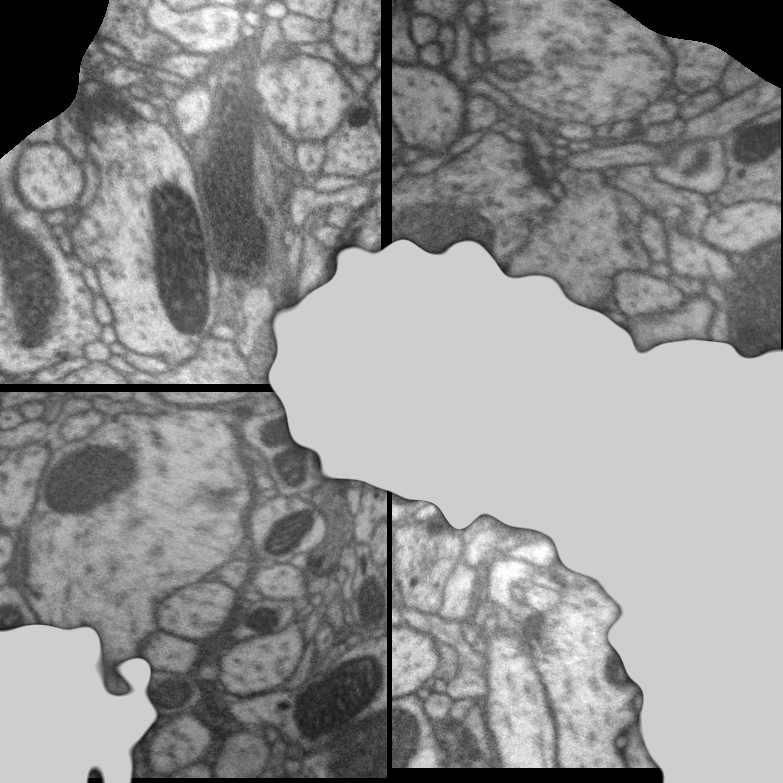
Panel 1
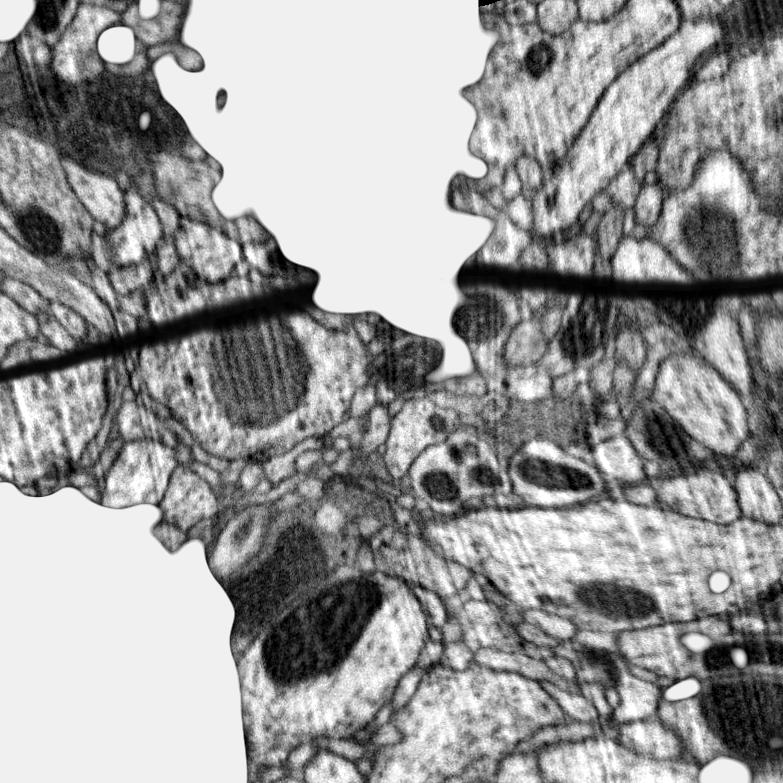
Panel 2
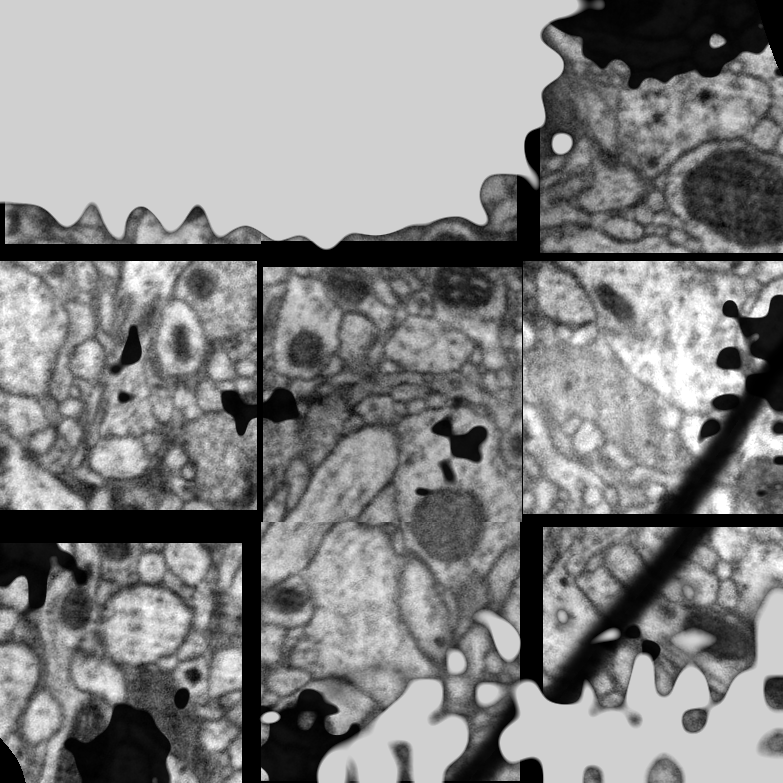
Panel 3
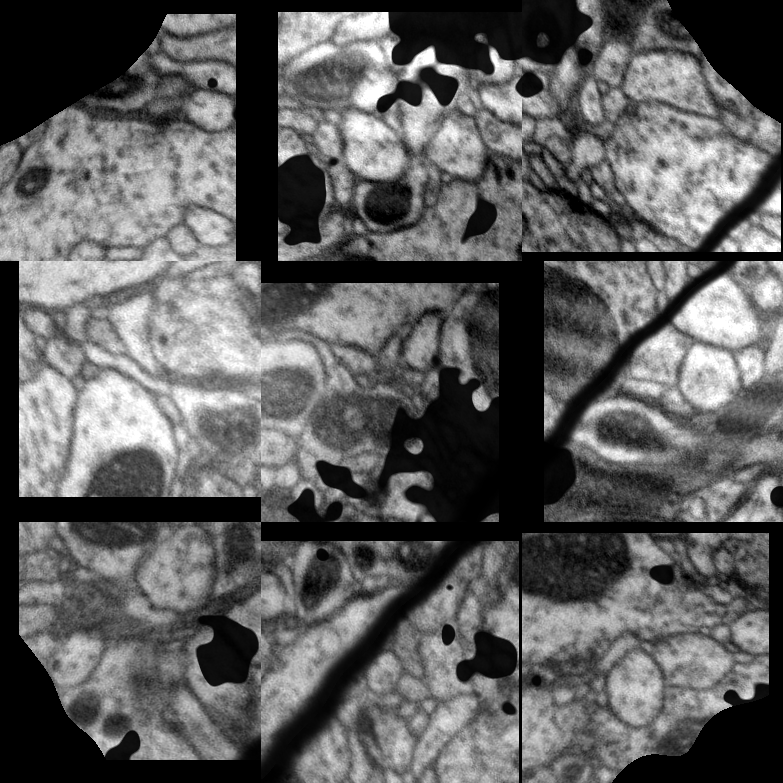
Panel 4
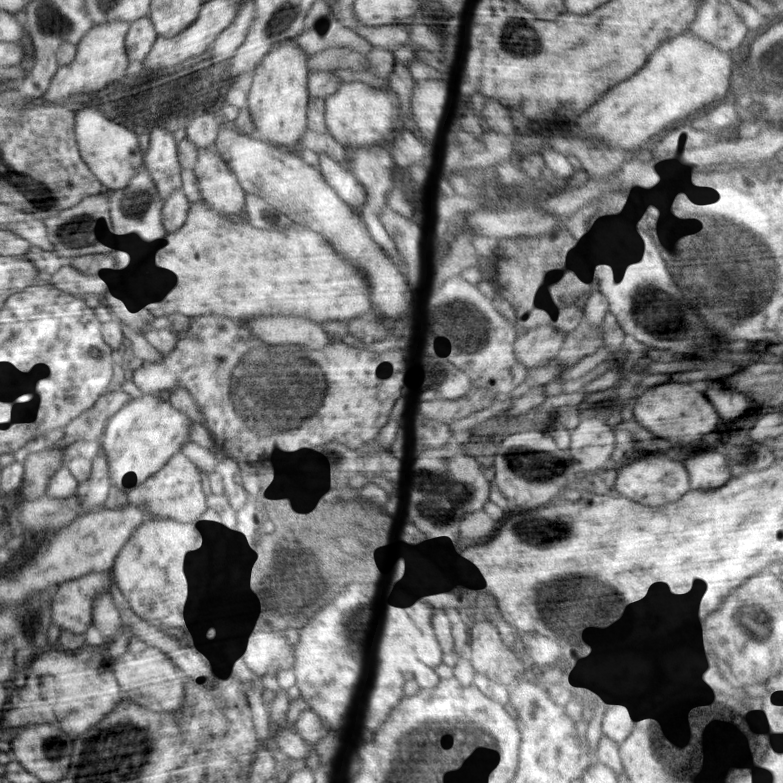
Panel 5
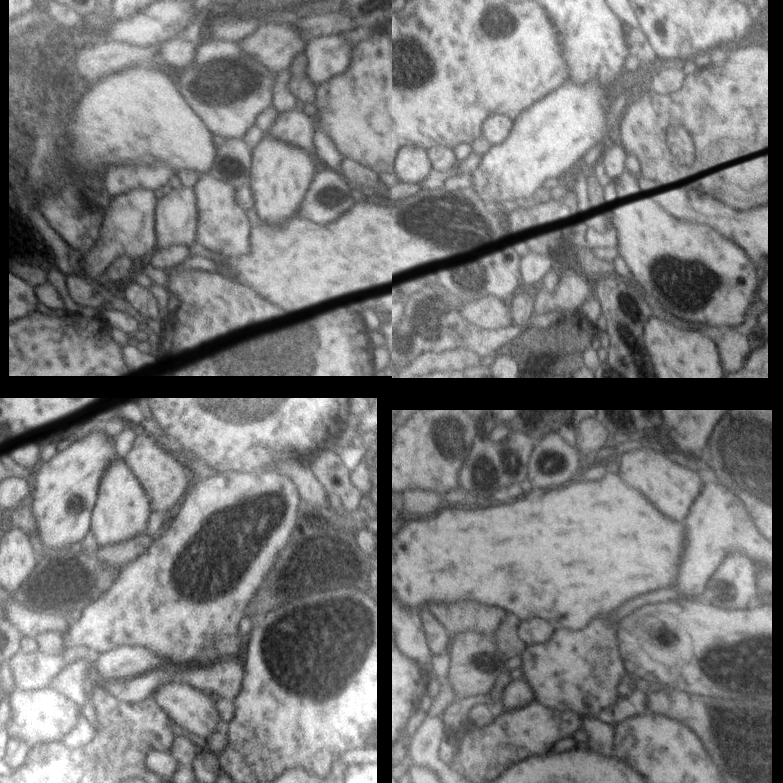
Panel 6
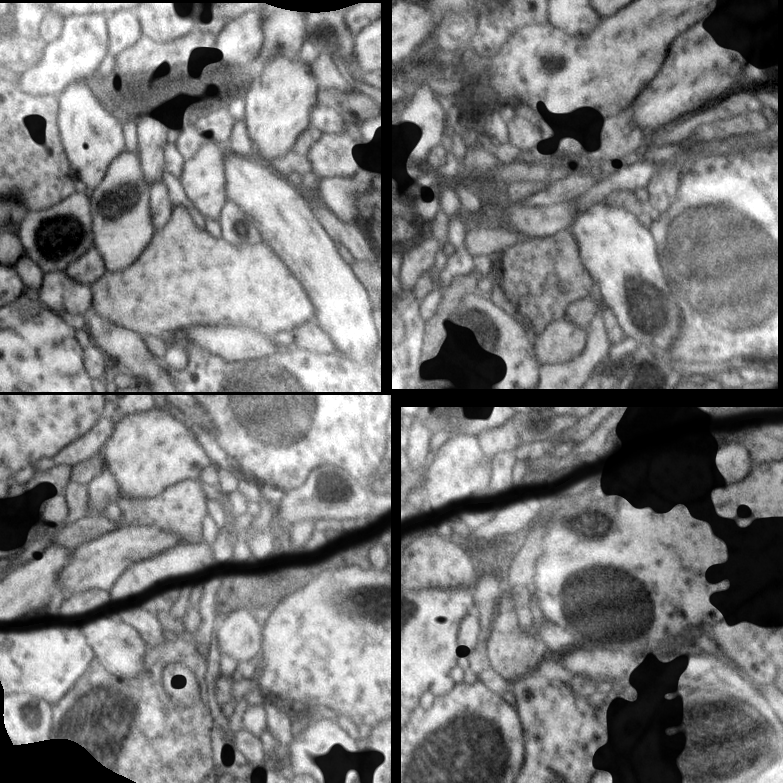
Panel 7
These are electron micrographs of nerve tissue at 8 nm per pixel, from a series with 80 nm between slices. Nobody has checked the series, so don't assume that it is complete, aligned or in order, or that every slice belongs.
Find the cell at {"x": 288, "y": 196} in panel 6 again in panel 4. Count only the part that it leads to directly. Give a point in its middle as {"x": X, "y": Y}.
{"x": 374, "y": 152}

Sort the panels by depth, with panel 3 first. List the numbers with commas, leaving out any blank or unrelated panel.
3, 7, 5, 1, 2, 4, 6

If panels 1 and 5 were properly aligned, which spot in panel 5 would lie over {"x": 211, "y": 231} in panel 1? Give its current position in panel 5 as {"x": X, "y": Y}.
{"x": 327, "y": 604}

